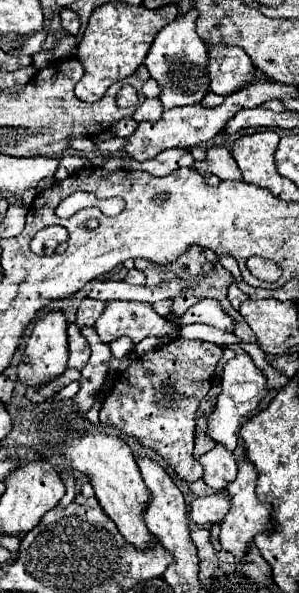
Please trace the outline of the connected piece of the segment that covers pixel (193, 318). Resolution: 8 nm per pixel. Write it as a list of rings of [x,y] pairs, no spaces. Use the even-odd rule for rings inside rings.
[[[202,299],[196,307],[190,307],[186,313],[182,313],[182,315],[170,313],[166,319],[176,321],[178,325],[204,323],[204,325],[212,325],[212,327],[218,327],[218,329],[224,329],[224,331],[232,331],[232,327],[234,327],[234,319],[230,319],[222,311],[218,301],[212,301],[212,299]]]

